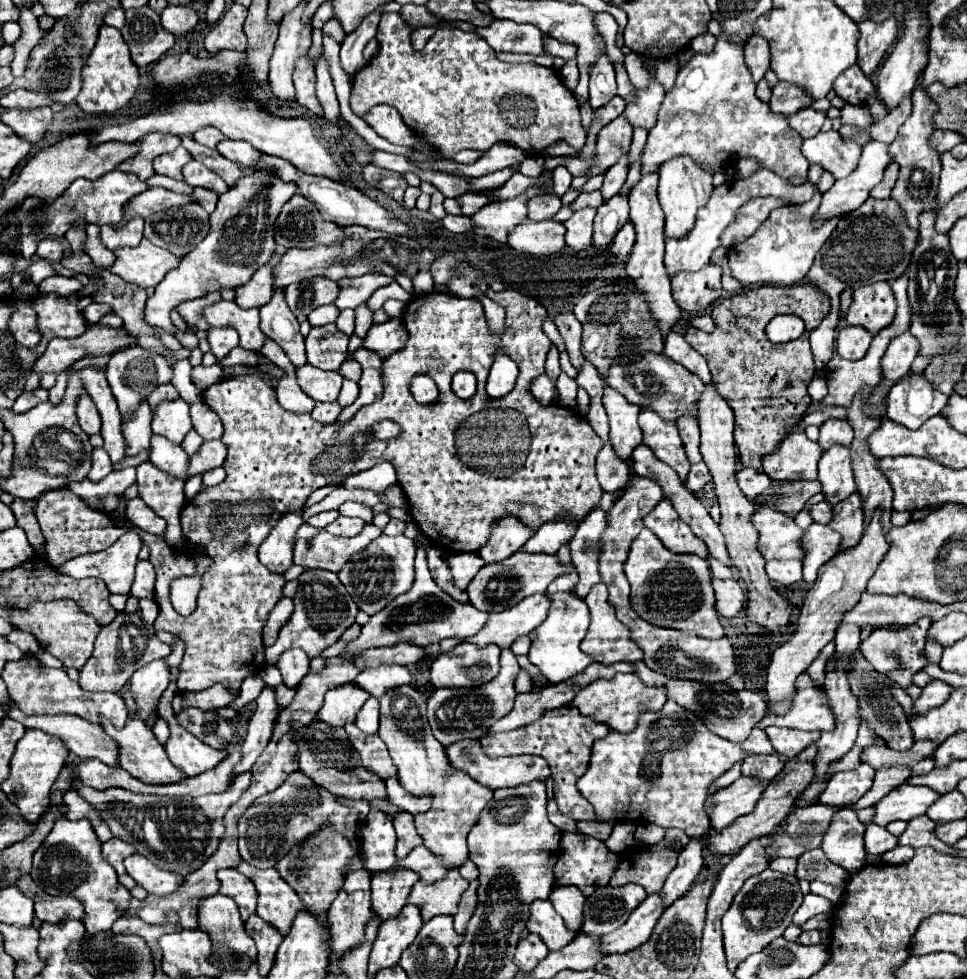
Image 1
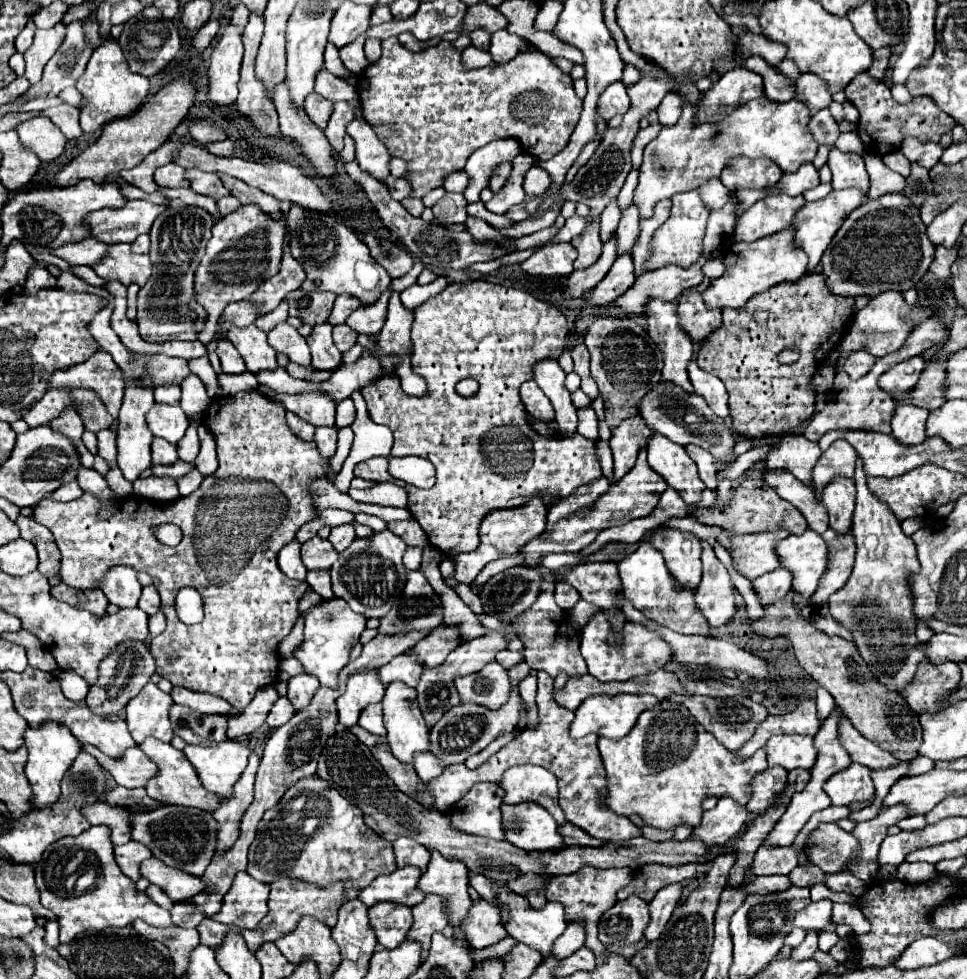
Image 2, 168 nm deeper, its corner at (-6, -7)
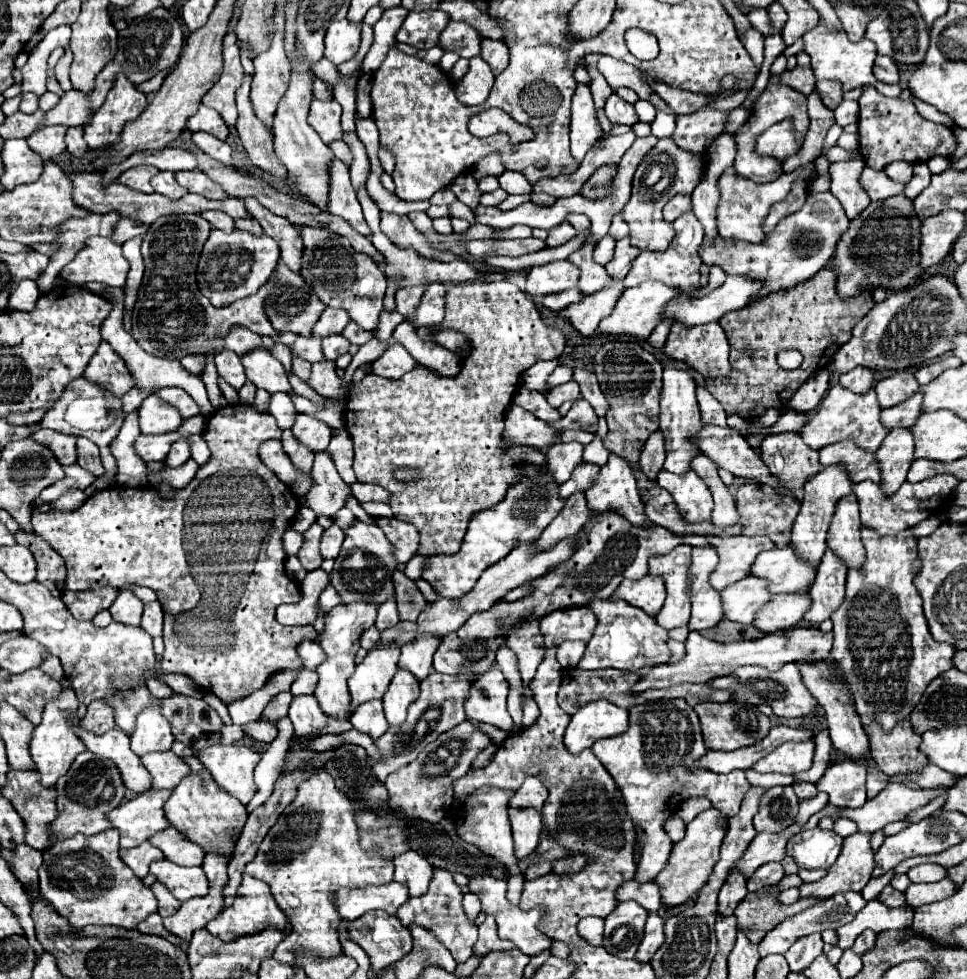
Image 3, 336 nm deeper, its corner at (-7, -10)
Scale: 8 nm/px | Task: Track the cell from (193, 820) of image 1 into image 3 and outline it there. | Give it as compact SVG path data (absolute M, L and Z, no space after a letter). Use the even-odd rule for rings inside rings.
M173 825L165 831L159 831L151 837L151 843L159 847L169 861L175 861L177 865L189 867L189 865L203 865L205 853L199 845L193 845L185 835L181 835Z

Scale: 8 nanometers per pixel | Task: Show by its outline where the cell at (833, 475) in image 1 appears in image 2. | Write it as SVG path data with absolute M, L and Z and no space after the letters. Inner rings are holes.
M836 476L830 484L822 490L822 502L830 516L830 528L836 532L848 532L852 526L852 514L854 514L854 500L856 500L856 488L854 480L846 476Z

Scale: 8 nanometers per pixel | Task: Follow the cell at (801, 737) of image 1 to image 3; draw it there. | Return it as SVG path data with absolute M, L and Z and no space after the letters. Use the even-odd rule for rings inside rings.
M799 741L799 743L783 743L779 749L763 757L753 765L757 773L799 773L811 767L813 763L813 741Z

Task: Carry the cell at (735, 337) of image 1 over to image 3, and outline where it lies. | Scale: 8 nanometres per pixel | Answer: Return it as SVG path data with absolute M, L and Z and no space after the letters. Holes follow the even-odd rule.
M827 267L793 289L771 293L753 305L727 313L719 319L719 323L731 345L731 375L707 381L709 393L713 393L713 397L723 405L727 415L737 413L743 419L755 421L769 407L787 411L793 393L819 369L819 357L831 359L841 343L849 341L853 325L861 321L873 305L871 291L841 299L837 295L837 271ZM743 349L751 349L753 353L745 355ZM787 349L799 351L805 357L805 365L795 371L781 369L777 353Z

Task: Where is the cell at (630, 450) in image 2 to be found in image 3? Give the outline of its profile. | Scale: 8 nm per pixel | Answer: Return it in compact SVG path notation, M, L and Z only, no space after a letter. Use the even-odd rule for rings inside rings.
M609 455L607 465L601 467L597 481L585 491L585 497L591 511L603 513L609 509L639 527L647 521L637 483L633 481L633 471L623 457Z

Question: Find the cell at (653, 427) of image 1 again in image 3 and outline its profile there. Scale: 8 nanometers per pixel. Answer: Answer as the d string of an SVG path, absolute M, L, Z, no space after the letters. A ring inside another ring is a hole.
M665 469L657 475L657 485L667 489L677 505L679 515L689 523L701 523L711 519L713 499L707 485L697 477L697 473L673 475Z

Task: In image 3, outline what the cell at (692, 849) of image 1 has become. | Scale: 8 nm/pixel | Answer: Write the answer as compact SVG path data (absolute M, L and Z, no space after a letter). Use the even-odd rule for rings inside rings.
M649 915L647 925L645 925L645 937L635 953L635 961L639 963L649 963L651 957L655 955L655 951L663 945L665 935L663 935L663 919L659 915Z

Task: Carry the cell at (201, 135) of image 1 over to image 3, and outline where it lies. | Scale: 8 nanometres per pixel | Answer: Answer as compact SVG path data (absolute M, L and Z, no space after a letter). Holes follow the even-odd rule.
M201 105L199 111L197 111L193 117L189 117L187 127L189 127L191 133L195 133L195 131L205 131L205 133L215 135L215 137L221 139L221 141L225 141L227 135L229 135L229 129L227 129L225 121L221 119L221 115L219 115L215 109L209 109L209 107L205 107L205 105Z

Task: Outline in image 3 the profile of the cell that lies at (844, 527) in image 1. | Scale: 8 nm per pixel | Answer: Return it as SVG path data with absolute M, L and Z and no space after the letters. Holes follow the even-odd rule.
M827 549L809 591L813 599L811 609L805 613L805 619L809 623L821 623L829 619L831 613L837 609L837 605L843 603L845 577L847 577L845 565L837 559L837 555L833 555L833 551Z

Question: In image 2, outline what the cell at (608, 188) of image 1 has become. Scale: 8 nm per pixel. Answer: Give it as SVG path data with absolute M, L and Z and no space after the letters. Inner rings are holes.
M616 198L604 208L604 212L600 214L600 238L604 242L604 238L608 238L608 234L612 234L618 226L618 220L620 220L620 210L618 210L618 204L616 204Z

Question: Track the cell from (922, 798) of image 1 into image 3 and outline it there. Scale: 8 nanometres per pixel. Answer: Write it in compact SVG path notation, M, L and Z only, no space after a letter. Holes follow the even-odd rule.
M853 833L847 837L837 861L829 867L827 875L815 883L803 883L799 887L799 899L813 897L821 903L835 893L861 891L869 883L875 867L869 837L871 835L865 833Z

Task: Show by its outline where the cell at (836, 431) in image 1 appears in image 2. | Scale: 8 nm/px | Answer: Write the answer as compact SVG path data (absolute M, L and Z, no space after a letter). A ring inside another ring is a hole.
M836 440L818 460L814 466L812 484L816 490L816 498L820 498L822 486L826 486L836 474L854 476L854 462L856 462L856 450L846 440Z

